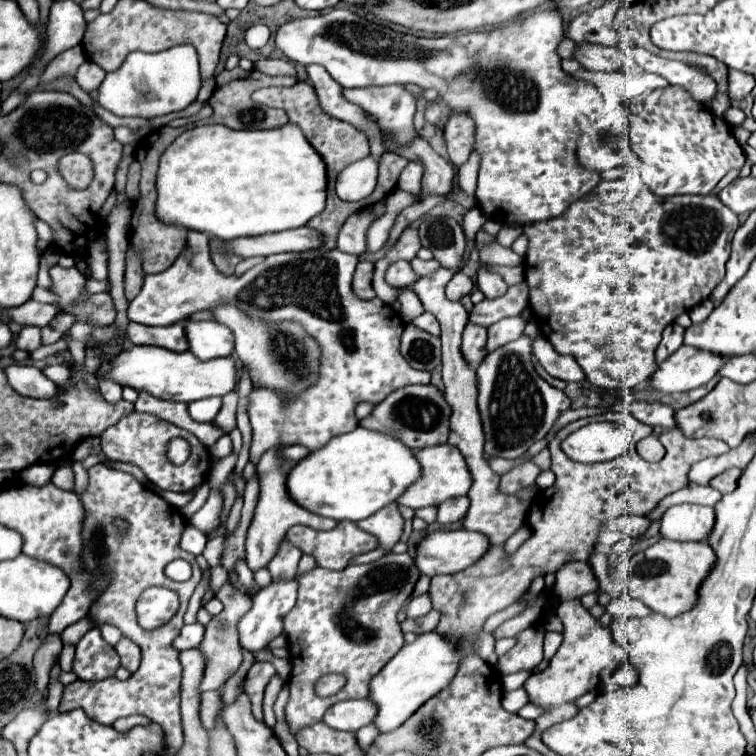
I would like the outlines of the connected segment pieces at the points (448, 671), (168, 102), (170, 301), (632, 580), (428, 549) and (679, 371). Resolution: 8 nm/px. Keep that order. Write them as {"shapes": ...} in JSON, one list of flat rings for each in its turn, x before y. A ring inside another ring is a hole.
{"shapes":[[[428,632,418,636,416,642,404,644,404,648,372,678,368,700,376,704,378,714,374,718,374,726,380,734,392,732,396,726,404,724,428,698,438,694,456,674,456,666,460,664,460,652,456,646,440,638,436,632]],[[182,44,164,52,132,52,116,72,108,72,98,88,98,104,118,116,156,118,180,112,190,106,200,90,198,54,192,46]],[[188,232,188,246,186,250,176,258,176,262,160,272,160,274,148,274,144,278,142,292,130,302,128,306,128,318,138,324,146,326,170,326,176,322,186,320,194,312,200,310,212,310,216,306,234,304,238,310,242,310,246,316,252,316,254,320,264,322,300,322,312,338,316,338,322,358,320,358,320,374,318,380,304,392,304,394,276,394,276,390,268,390,262,386,254,386,248,394,248,418,252,424,252,448,250,448,250,460,258,462,260,456,270,450,278,448,280,444,304,444,310,450,322,448,330,438,352,432,356,428,356,416,354,408,358,402,368,400,372,404,382,402,388,394,402,386,410,384,430,384,430,372,426,370,414,370,408,366,408,362,400,354,400,336,404,330,404,322,398,316,398,312,380,302,380,298,374,300,362,300,352,294,352,274,358,264,358,256,344,254,340,250,308,250,308,252,284,252,284,254,272,254,262,264,250,268,244,276,226,276,216,270,214,262,210,260,208,252,208,238,206,234]],[[662,538,644,552,634,554,634,570,630,570,630,574,624,580,622,572,616,570,618,556,610,558,610,572,618,592,626,592,632,598,644,602,652,612,664,616,678,616,688,608,692,608,692,604,696,602,696,590,710,572,714,560,716,554,706,542,676,542]],[[438,530,418,542,414,562,426,576,454,574,472,566,488,546,488,538,480,532]],[[682,346,658,366,650,378,650,388,662,394,688,392,714,378,724,362,726,358,718,354]]]}

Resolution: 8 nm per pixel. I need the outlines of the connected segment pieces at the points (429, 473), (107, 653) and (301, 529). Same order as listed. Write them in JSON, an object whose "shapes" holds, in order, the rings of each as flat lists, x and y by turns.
{"shapes":[[[440,444,440,446,420,448,414,454,416,454,416,460,420,462,422,474,410,486,410,490,404,490,404,494,396,500,398,506,408,506,412,510,418,510,418,508,424,508,424,506,440,506,448,498,456,498,456,496,468,494,472,478,470,478,470,472,466,468,464,458,460,456,460,450,456,450,450,444]],[[92,628,84,634,84,638,76,644,76,656,72,664,72,672,80,680,98,682,114,672,120,666,120,656,116,650,100,636,98,628]],[[348,520,338,522,338,526,328,532,318,532,318,530,306,528,306,526,292,526,286,534,286,540,292,542,296,548,300,548,304,554,314,556,318,566,328,568,328,570,344,570,352,556,362,554,362,552,370,552,376,548,376,538,372,534,360,530,358,524,348,522]]]}

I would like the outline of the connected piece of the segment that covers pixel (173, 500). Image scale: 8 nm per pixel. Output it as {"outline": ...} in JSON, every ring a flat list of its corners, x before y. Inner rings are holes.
{"outline":[[166,490,160,492,160,498,164,498,164,502,170,502,170,506,174,506,174,508,186,506,186,504,192,500,192,496,194,496,194,492,186,492,186,494,180,494,180,492,166,492]]}

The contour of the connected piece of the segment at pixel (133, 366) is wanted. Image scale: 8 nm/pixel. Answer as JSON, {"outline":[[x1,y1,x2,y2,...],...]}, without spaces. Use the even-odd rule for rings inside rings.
{"outline":[[132,346,130,350,122,350,114,358,110,358,108,364,108,378,112,378,112,382,118,382,120,386,130,386,138,392,148,392,160,400,170,402,190,404,208,396,224,396,236,388,236,368,230,356,202,362,190,352,176,354,158,346]]}

